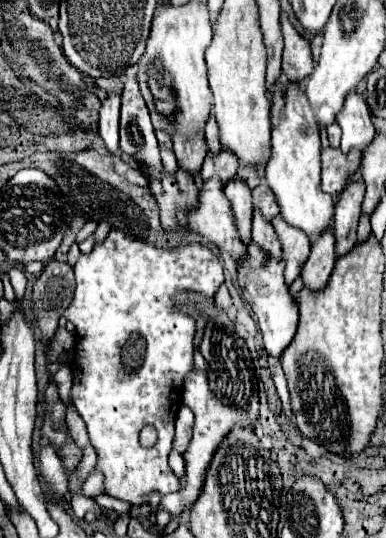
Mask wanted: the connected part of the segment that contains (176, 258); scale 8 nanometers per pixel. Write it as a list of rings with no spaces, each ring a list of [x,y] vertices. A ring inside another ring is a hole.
[[[110,230],[108,236],[102,242],[98,242],[92,248],[90,254],[80,254],[80,258],[78,258],[78,262],[74,266],[74,272],[76,272],[76,292],[74,292],[72,304],[64,312],[64,318],[70,320],[76,326],[76,344],[74,344],[74,362],[72,362],[72,382],[74,382],[72,384],[72,404],[74,404],[74,408],[78,410],[78,414],[82,416],[82,420],[88,426],[90,444],[94,446],[94,450],[98,454],[96,470],[100,470],[106,480],[106,483],[104,483],[106,494],[130,502],[131,506],[139,506],[140,503],[148,504],[148,496],[152,492],[158,492],[160,496],[166,496],[166,494],[178,491],[180,486],[176,474],[168,466],[168,454],[172,450],[174,418],[176,418],[178,408],[182,406],[182,384],[184,384],[184,378],[186,378],[188,370],[192,370],[192,338],[194,338],[194,332],[196,332],[196,322],[192,322],[192,318],[188,318],[184,314],[172,312],[172,296],[170,294],[176,294],[178,290],[196,290],[196,292],[202,292],[202,294],[212,298],[216,294],[218,286],[224,282],[222,264],[220,264],[218,256],[208,246],[198,244],[198,242],[190,242],[190,244],[166,250],[166,248],[150,246],[144,240],[136,238],[136,236],[124,234],[122,230]],[[146,424],[152,424],[158,430],[158,442],[152,448],[142,448],[140,442],[138,442],[138,434],[140,434],[142,426],[146,426]]]

